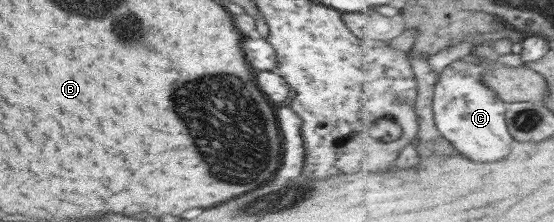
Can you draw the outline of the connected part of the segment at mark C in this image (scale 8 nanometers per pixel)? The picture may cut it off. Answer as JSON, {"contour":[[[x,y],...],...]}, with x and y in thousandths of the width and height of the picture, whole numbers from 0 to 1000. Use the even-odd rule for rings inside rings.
{"contour":[[[926,239],[910,252],[892,248],[881,261],[861,257],[823,270],[796,329],[785,419],[787,545],[791,572],[800,590],[801,622],[816,635],[827,662],[827,680],[834,680],[841,707],[848,707],[856,725],[874,725],[874,734],[913,716],[924,689],[924,644],[928,644],[928,608],[921,599],[922,581],[915,550],[917,464],[899,428],[897,410],[875,378],[877,324],[883,324],[892,302],[884,279],[886,261],[897,261],[901,297],[904,297],[906,279],[917,279],[922,302],[949,293],[942,243]]]}

